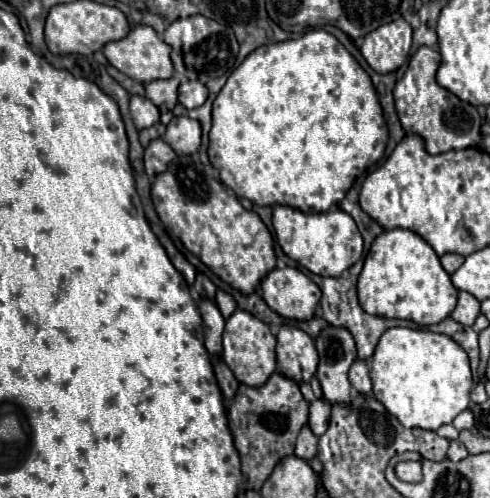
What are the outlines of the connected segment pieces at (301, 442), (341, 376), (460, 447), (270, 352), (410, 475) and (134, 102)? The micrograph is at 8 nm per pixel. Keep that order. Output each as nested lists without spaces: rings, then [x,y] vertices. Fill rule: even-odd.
[[[305,425],[305,427],[301,429],[301,433],[299,433],[299,437],[297,437],[295,455],[301,457],[301,459],[305,459],[305,461],[309,461],[311,457],[317,455],[317,449],[319,449],[317,443],[319,443],[319,439],[313,435],[313,431],[309,429],[309,425]]]
[[[327,325],[315,339],[319,351],[317,379],[323,395],[331,403],[347,405],[351,399],[351,383],[347,379],[349,367],[357,359],[357,349],[351,333],[345,327]]]
[[[451,441],[449,451],[447,451],[447,457],[449,457],[451,461],[461,461],[461,459],[465,459],[465,457],[467,457],[467,449],[465,449],[465,445],[459,443],[459,441]]]
[[[237,309],[225,323],[223,331],[223,359],[235,373],[237,381],[251,385],[251,387],[261,387],[271,373],[277,369],[275,363],[275,335],[271,333],[269,325],[257,319],[255,315]]]
[[[422,458],[416,462],[401,462],[395,467],[395,473],[399,479],[406,482],[419,482],[422,479]]]
[[[131,95],[129,109],[131,109],[131,115],[133,115],[133,121],[135,121],[137,129],[151,127],[153,123],[159,121],[159,109],[147,97]]]

